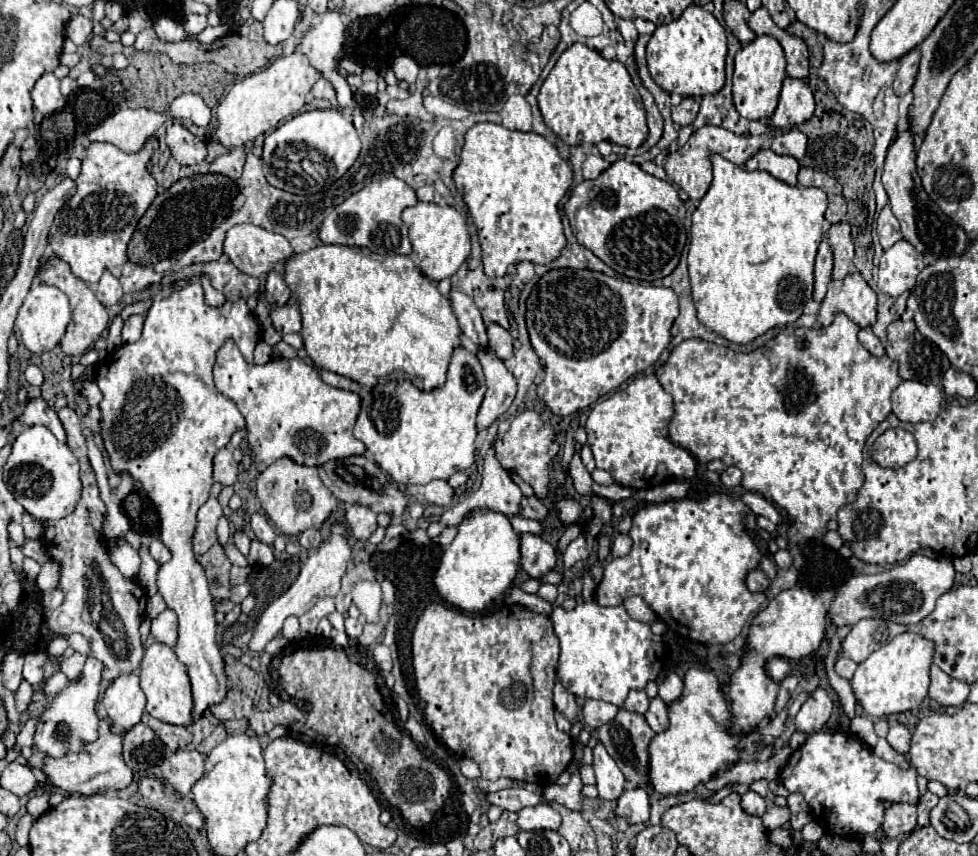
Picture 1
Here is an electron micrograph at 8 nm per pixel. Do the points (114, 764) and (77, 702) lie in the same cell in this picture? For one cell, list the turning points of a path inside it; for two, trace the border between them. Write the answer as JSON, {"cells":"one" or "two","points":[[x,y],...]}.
{"cells":"two","points":[[45,757],[62,758],[67,754],[85,752],[85,744],[93,743],[99,737],[101,719]]}

